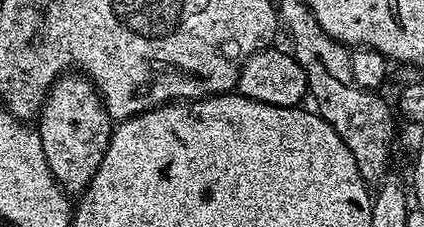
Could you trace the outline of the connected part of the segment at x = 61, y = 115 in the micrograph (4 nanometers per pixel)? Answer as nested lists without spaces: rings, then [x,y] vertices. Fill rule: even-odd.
[[[67,72],[57,78],[46,92],[36,129],[44,148],[44,160],[48,160],[48,168],[58,185],[67,195],[81,196],[92,184],[104,152],[108,152],[112,133],[111,116],[94,83],[81,72]]]

